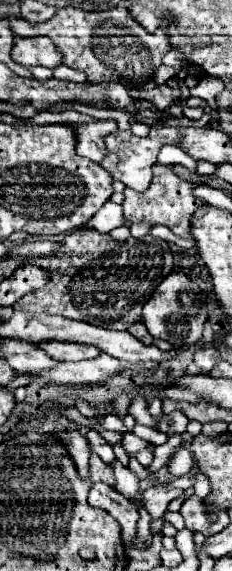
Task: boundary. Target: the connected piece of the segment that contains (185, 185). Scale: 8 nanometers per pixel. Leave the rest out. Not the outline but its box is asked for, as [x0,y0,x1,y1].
[124,164,206,236]

